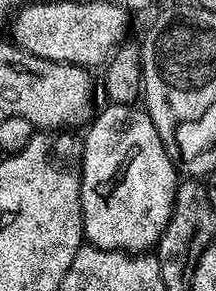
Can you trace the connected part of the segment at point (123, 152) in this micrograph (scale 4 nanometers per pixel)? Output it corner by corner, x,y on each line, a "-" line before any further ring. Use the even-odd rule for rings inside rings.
109,105
106,108
106,111
96,112
95,118
88,124
89,132
83,135
81,153
83,235
92,246
104,251
145,253
156,248
163,229
167,229
167,221
173,212
179,172
174,167
148,111
137,105

